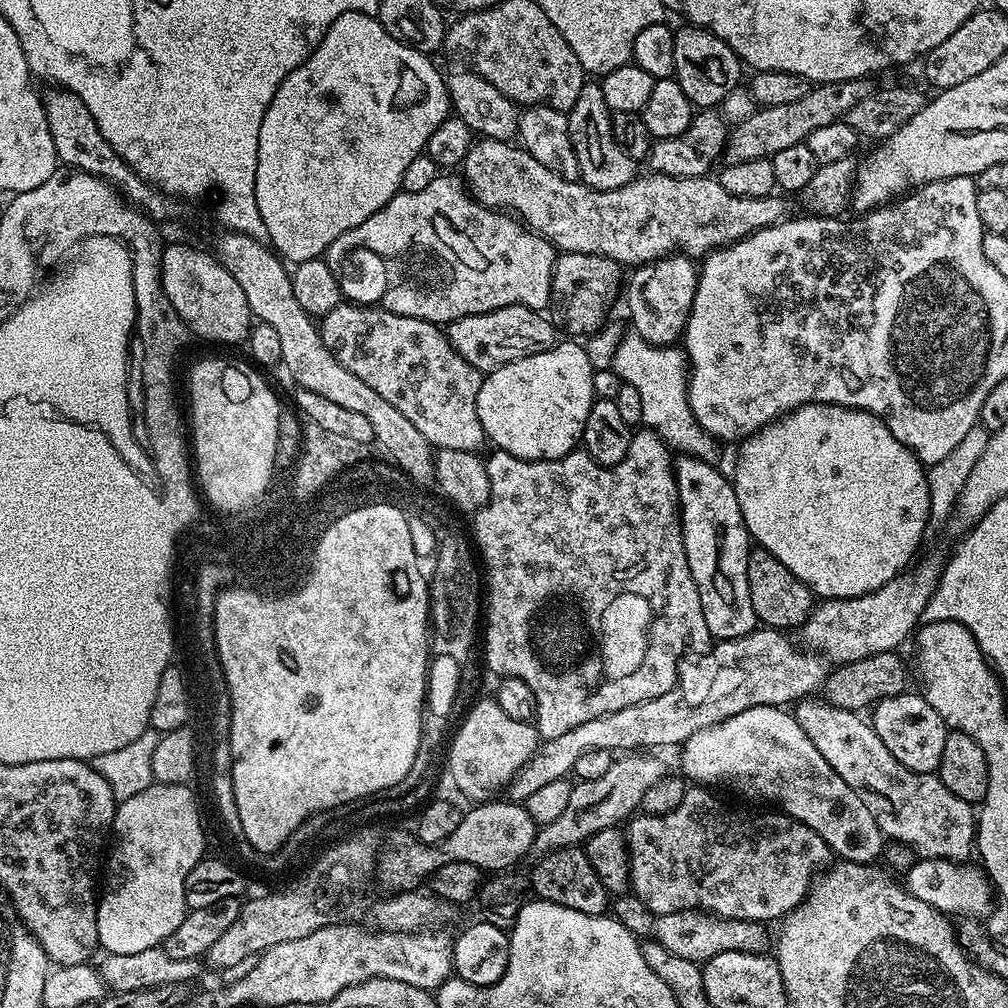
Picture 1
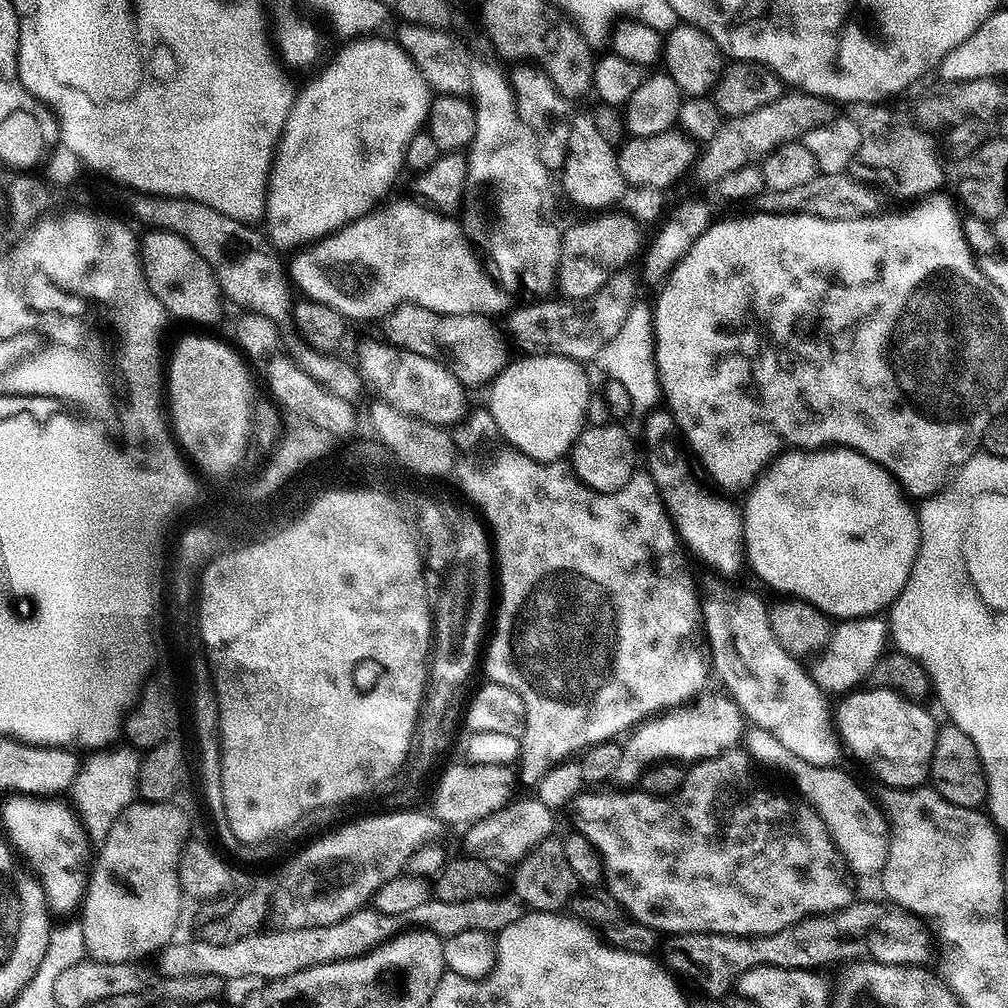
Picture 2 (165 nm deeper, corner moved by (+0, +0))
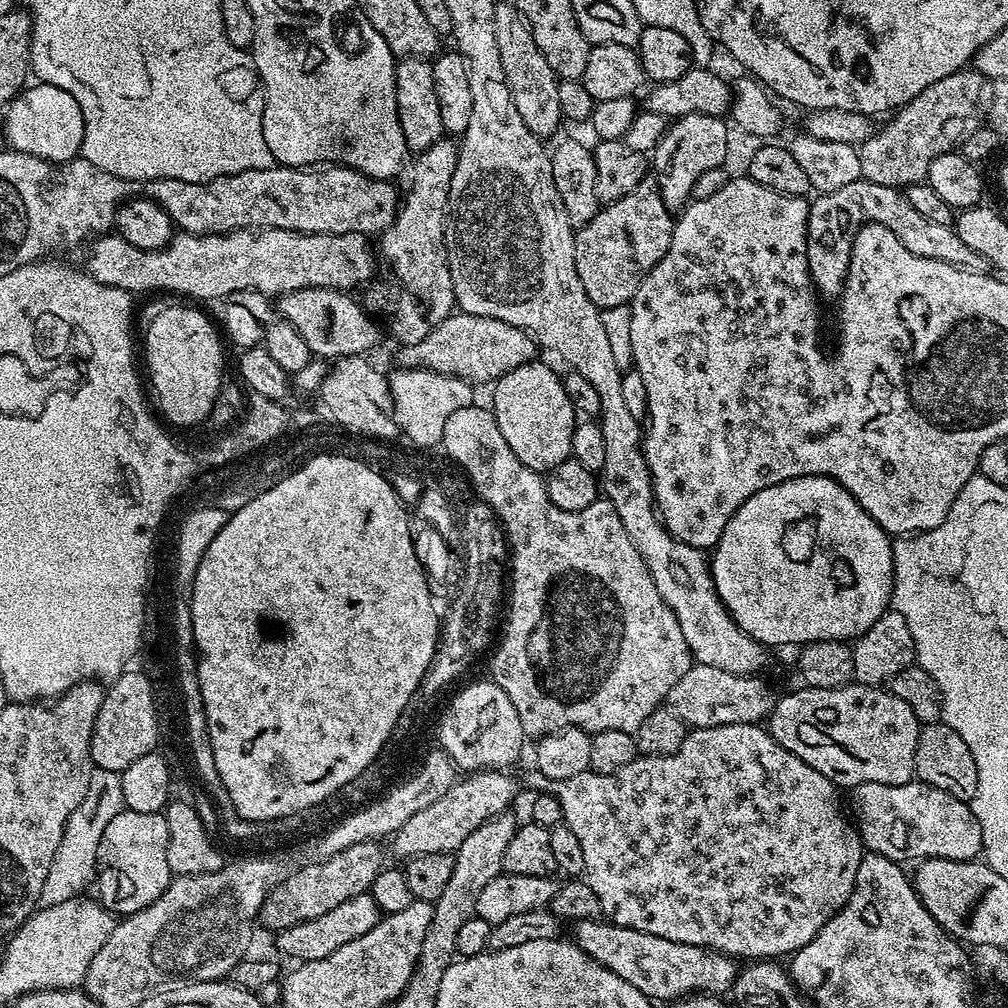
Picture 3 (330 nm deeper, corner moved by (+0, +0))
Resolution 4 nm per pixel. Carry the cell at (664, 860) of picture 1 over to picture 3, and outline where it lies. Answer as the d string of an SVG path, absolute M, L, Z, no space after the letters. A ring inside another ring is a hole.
M760 724L692 728L674 754L637 755L634 762L622 766L622 770L614 770L614 774L598 774L589 770L561 780L551 780L541 772L529 770L524 776L524 784L528 788L540 788L536 790L550 794L560 804L562 823L574 830L578 843L582 845L582 854L586 858L584 876L590 890L598 894L604 916L611 923L626 926L630 930L642 930L642 934L658 934L658 938L670 938L670 942L686 942L686 946L709 948L744 962L788 958L809 944L814 934L818 934L818 930L822 930L822 926L826 926L826 922L830 922L836 912L844 909L844 903L856 885L858 862L862 862L866 851L853 821L848 821L840 809L840 800L836 797L837 785L818 774L814 766L806 766L802 758L790 754L790 750L783 748L769 734L767 727ZM567 788L572 788L572 796L564 793Z

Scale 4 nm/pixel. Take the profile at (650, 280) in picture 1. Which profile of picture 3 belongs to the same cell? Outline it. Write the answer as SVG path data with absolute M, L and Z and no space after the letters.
M686 114L685 116L675 117L665 127L664 137L656 143L656 148L650 153L650 168L656 178L656 184L662 194L662 202L673 210L683 210L688 207L692 200L692 191L698 178L706 174L706 170L714 170L725 163L724 159L728 156L728 128L729 125L718 116L710 114Z

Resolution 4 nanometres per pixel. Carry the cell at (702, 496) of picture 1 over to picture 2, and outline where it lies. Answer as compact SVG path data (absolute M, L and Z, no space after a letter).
M654 410L643 417L644 436L652 449L648 452L647 475L652 477L664 507L670 515L675 531L683 547L693 552L700 560L705 560L716 572L732 576L746 564L744 550L744 521L739 507L730 504L723 495L704 496L699 484L687 475L690 468L686 464L672 464L672 452L664 445L677 431L676 421L667 410Z

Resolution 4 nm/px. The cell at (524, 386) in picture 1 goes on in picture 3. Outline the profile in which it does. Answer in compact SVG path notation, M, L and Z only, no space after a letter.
M538 363L518 366L495 381L490 407L510 450L514 450L520 461L535 472L547 474L571 457L572 435L578 417L570 398L566 398L561 373Z

